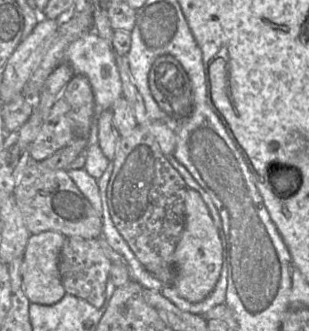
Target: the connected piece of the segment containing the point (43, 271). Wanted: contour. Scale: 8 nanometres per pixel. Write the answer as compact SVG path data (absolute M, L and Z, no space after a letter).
M43 231L31 234L24 252L24 292L31 303L53 305L66 294L59 273L59 256L65 236L57 231Z

